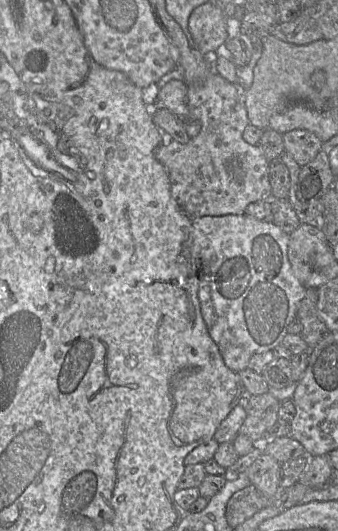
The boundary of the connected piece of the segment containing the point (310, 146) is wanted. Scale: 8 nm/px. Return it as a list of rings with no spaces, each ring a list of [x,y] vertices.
[[[295,129],[282,135],[285,152],[302,167],[313,160],[322,148],[322,141],[313,133]]]

